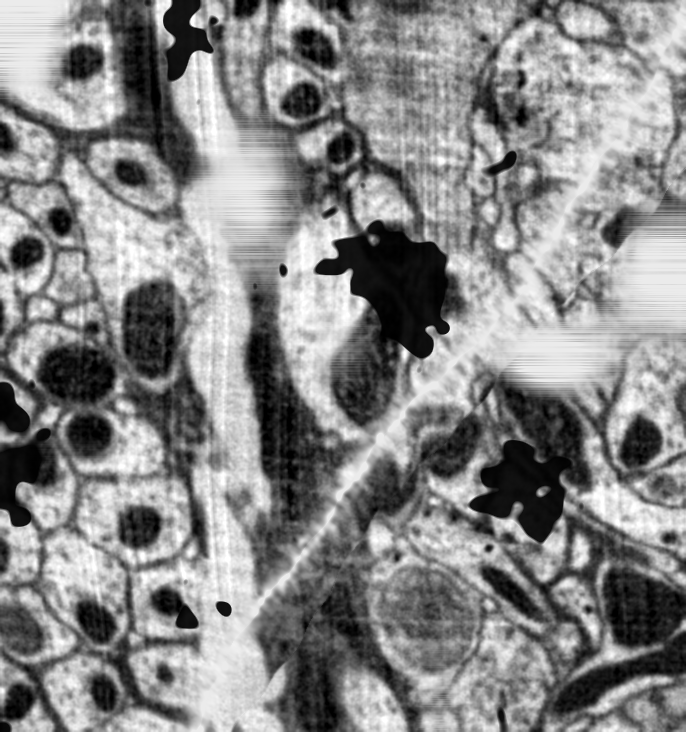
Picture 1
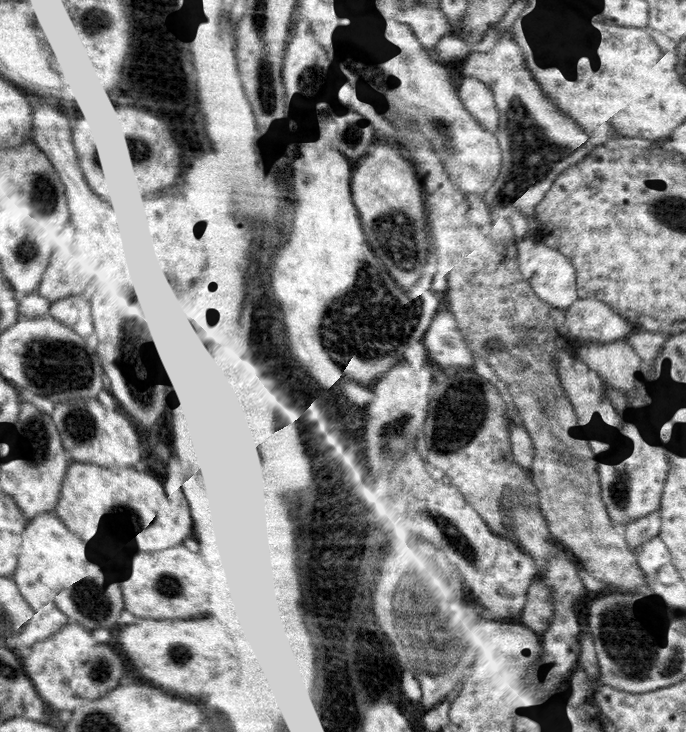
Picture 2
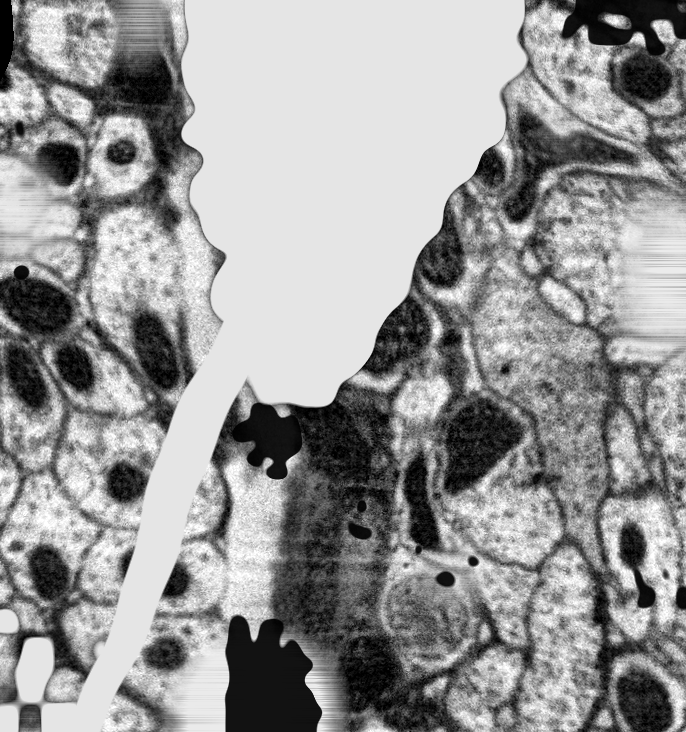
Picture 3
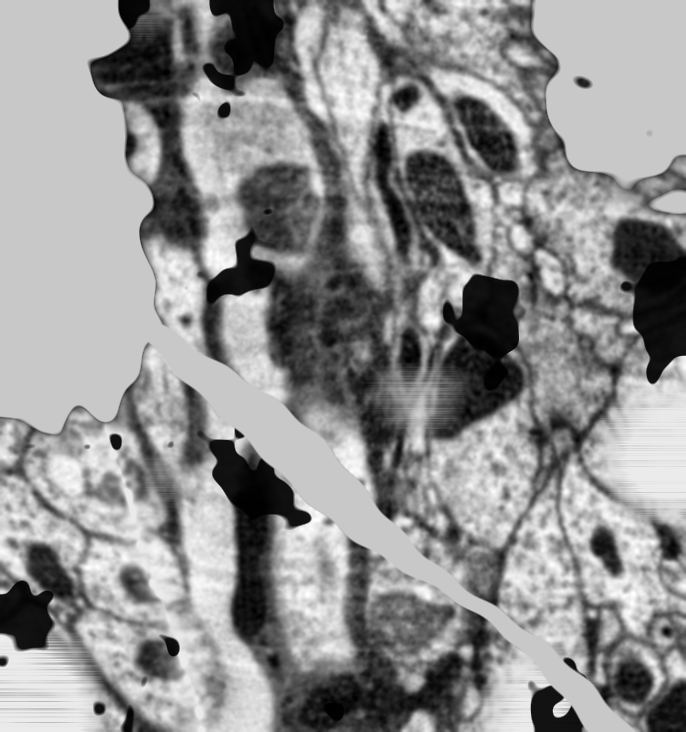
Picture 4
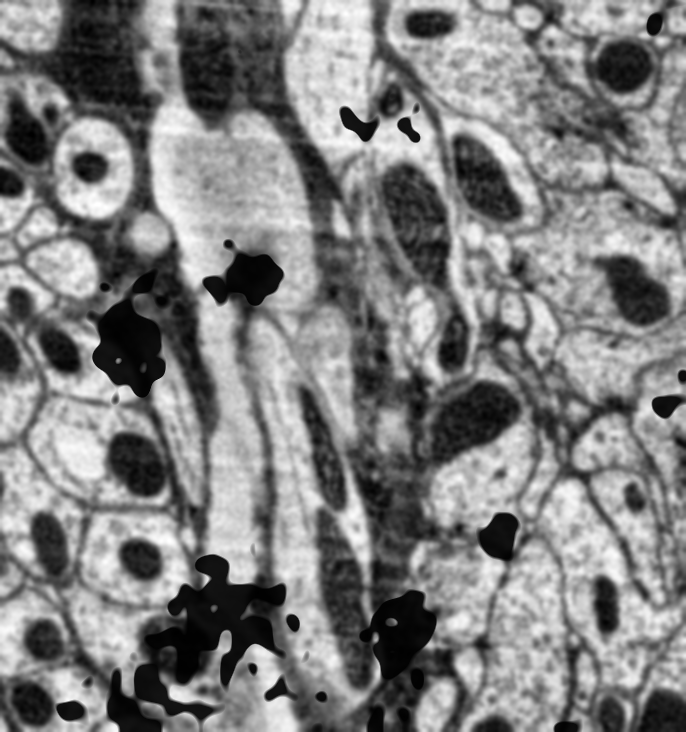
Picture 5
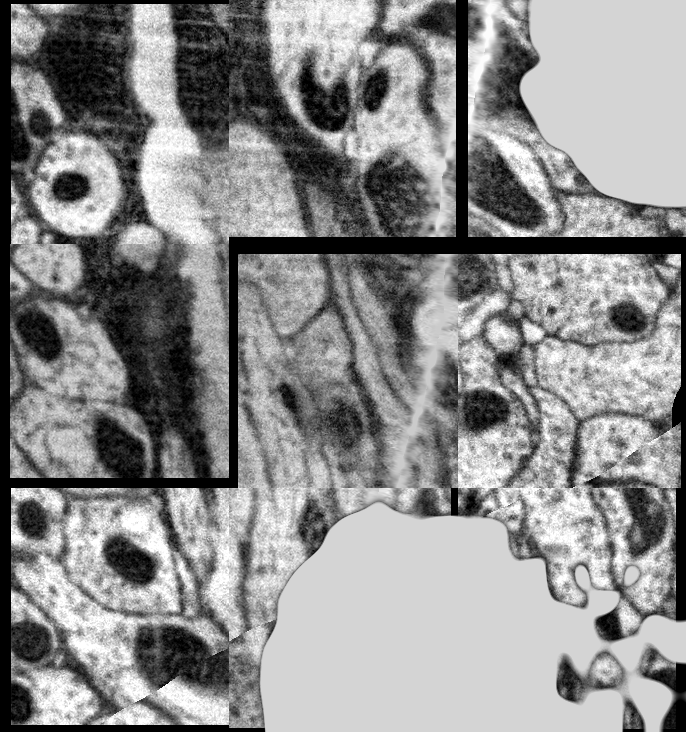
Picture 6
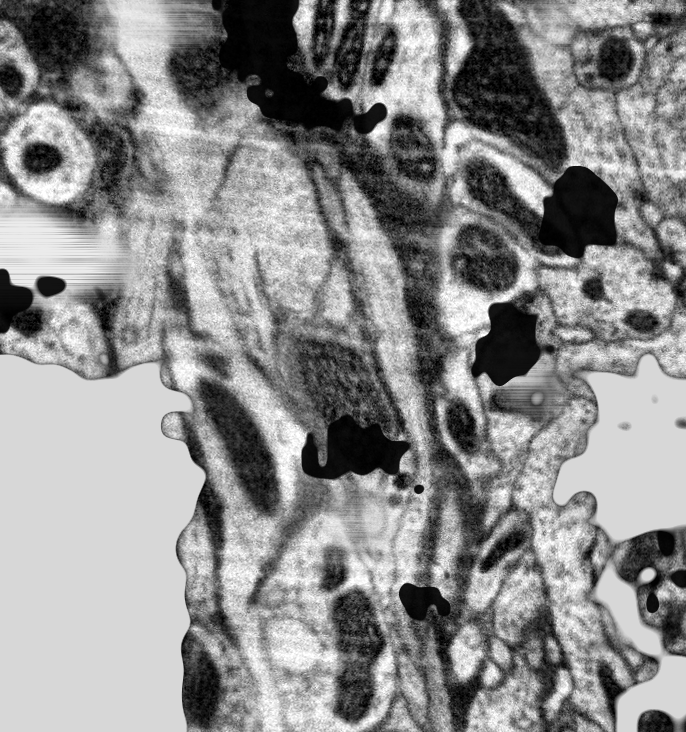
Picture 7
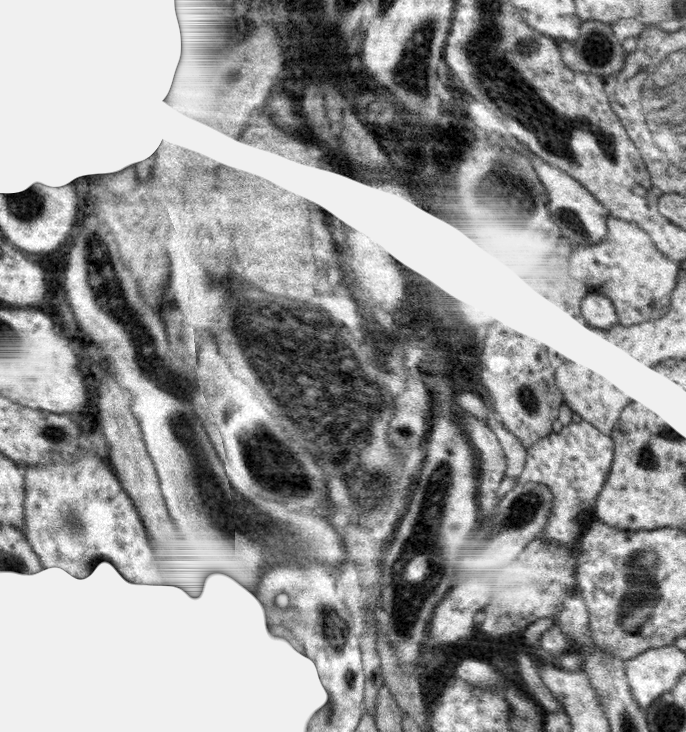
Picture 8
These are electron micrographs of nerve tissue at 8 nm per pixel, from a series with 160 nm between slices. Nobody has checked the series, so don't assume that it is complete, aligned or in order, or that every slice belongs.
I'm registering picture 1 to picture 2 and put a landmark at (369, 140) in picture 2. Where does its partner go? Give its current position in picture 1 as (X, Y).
(364, 148)

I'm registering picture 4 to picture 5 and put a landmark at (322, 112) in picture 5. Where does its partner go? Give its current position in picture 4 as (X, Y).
(341, 84)

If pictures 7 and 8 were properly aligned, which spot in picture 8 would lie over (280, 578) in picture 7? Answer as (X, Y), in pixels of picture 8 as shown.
(262, 581)

